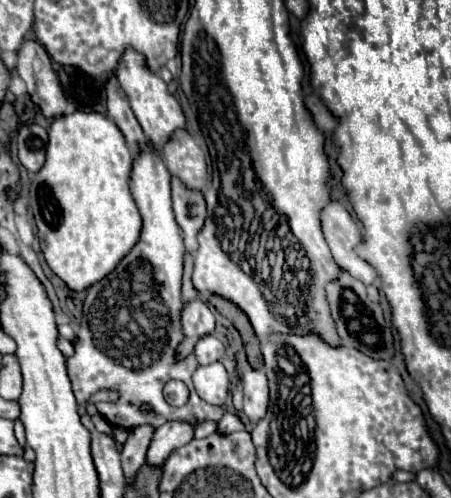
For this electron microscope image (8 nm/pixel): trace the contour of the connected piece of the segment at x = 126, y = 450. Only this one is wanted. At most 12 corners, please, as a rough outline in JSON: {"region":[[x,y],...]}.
{"region":[[154,427],[128,431],[120,451],[126,481],[146,461]]}

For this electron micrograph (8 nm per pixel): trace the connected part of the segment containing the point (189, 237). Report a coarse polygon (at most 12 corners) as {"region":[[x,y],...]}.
{"region":[[172,177],[172,201],[184,245],[192,253],[206,219],[200,191]]}

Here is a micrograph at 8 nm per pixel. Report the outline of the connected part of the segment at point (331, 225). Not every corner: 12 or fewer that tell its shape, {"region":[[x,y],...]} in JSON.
{"region":[[338,199],[322,209],[324,239],[336,263],[364,285],[376,271],[354,253],[362,231]]}

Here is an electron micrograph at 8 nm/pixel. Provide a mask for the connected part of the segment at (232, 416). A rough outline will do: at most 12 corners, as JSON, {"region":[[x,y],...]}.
{"region":[[226,413],[218,423],[220,433],[244,429],[238,413]]}

